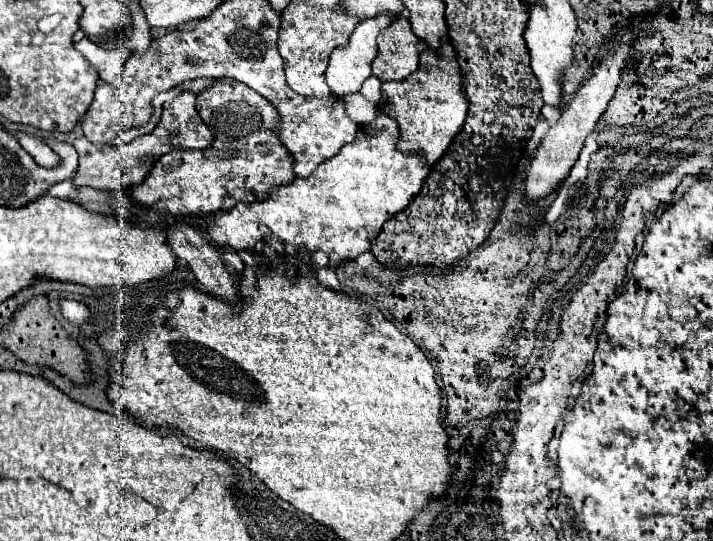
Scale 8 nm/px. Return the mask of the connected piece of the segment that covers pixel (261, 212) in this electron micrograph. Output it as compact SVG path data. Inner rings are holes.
M378 111L372 123L360 125L358 139L354 139L350 147L342 147L342 151L334 155L334 159L328 159L326 163L322 163L322 167L318 167L314 175L306 179L296 177L292 183L278 187L264 201L252 203L250 207L236 205L230 211L208 215L210 223L208 223L206 233L220 247L228 243L236 251L254 249L254 245L264 239L258 229L262 223L286 245L292 245L296 249L298 245L304 245L308 251L316 251L316 249L324 251L330 257L330 265L340 265L340 261L344 259L356 259L360 253L370 249L382 225L410 203L410 199L420 191L426 175L430 173L430 167L424 163L424 157L420 153L402 153L396 149L396 143L398 143L396 119Z

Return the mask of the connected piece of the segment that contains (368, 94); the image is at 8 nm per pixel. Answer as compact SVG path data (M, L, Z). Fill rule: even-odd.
M370 77L370 79L364 81L364 85L362 85L362 89L360 89L358 93L364 95L368 101L378 103L378 101L380 101L380 85L382 85L382 83L380 83L376 77Z

